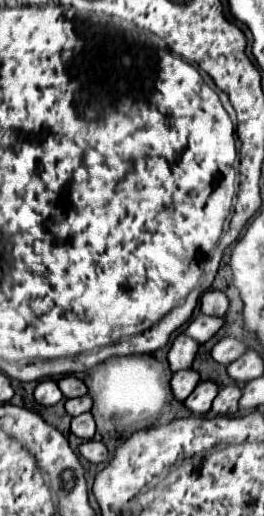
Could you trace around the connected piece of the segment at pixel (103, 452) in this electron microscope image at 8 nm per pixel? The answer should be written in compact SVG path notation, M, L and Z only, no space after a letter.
M89 440L89 442L83 442L79 446L79 452L85 460L93 462L93 464L101 464L101 462L107 462L109 460L109 450L105 444L101 442L95 442L95 440Z

